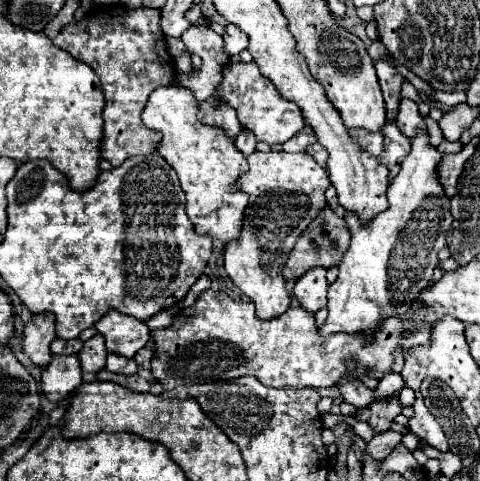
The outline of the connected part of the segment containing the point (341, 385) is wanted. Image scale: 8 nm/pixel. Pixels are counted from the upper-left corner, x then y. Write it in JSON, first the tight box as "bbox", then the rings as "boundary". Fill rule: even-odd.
{"bbox":[337,378,373,408],"boundary":[[[341,378],[337,382],[337,388],[343,396],[345,402],[353,404],[355,408],[365,408],[373,402],[373,390],[369,390],[365,384],[361,384],[359,380],[351,380],[351,378]]]}

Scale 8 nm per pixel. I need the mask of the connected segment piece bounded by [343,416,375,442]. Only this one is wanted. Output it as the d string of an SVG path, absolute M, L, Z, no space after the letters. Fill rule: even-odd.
M352 416L345 417L343 420L349 425L352 425L355 434L363 438L365 442L369 440L369 436L371 436L371 434L375 434L367 422L356 420L356 418Z

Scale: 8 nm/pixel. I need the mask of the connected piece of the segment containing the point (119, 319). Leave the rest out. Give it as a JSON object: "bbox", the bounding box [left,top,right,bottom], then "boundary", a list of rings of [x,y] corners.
{"bbox":[95,312,151,358],"boundary":[[[107,312],[95,328],[103,334],[109,352],[127,358],[133,358],[151,338],[147,324],[135,320],[133,316],[121,316],[119,312]]]}

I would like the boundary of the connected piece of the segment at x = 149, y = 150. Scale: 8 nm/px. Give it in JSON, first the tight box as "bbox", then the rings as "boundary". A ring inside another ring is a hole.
{"bbox":[53,4,175,166],"boundary":[[[121,4],[99,6],[81,22],[67,24],[59,36],[53,38],[53,44],[75,60],[91,66],[101,78],[105,92],[105,138],[101,144],[101,158],[109,160],[111,166],[121,166],[129,156],[153,154],[161,142],[161,134],[149,130],[141,122],[141,112],[155,88],[175,84],[173,58],[167,52],[167,42],[159,28],[159,10],[127,10]]]}

